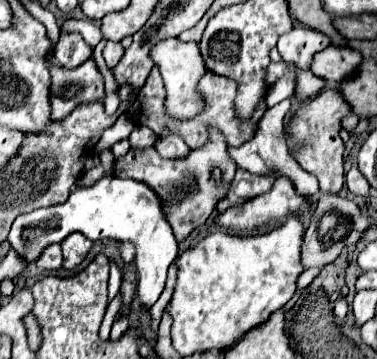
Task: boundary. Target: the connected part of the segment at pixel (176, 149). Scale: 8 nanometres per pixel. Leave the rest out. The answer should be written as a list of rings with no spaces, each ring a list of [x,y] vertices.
[[[167,136],[167,138],[157,138],[155,142],[157,152],[163,158],[183,158],[189,154],[187,144],[181,140],[181,136]]]

